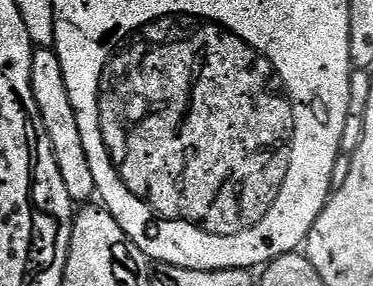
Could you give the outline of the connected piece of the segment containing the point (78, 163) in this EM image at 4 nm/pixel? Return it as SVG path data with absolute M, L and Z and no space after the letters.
M53 49L34 51L30 84L32 85L32 93L36 97L36 105L40 109L40 117L44 121L44 129L52 141L56 165L60 169L60 177L64 177L64 189L68 189L68 197L71 201L93 200L96 192L92 177L92 165L88 165L88 153L84 153L84 141L80 137L80 129L76 121L76 113L72 109L72 101L68 97L64 69L60 69L60 57Z

